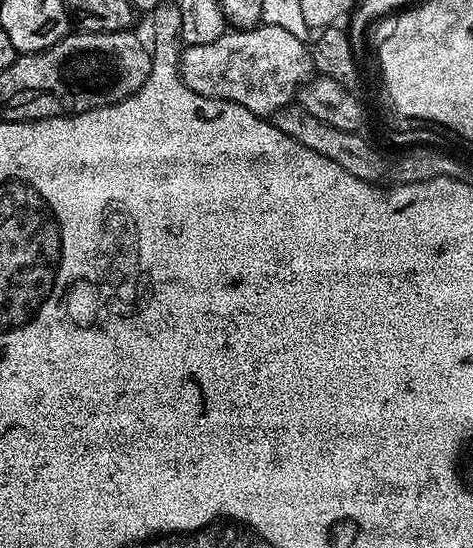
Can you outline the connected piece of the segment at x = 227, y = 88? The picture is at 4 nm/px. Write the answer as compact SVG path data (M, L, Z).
M259 24L252 29L228 31L216 43L188 45L181 50L180 68L184 83L192 91L212 99L224 99L248 107L257 117L269 118L276 111L291 104L299 96L300 90L311 80L315 72L314 60L310 58L311 46L306 41L296 39L296 35L284 31L284 27Z

